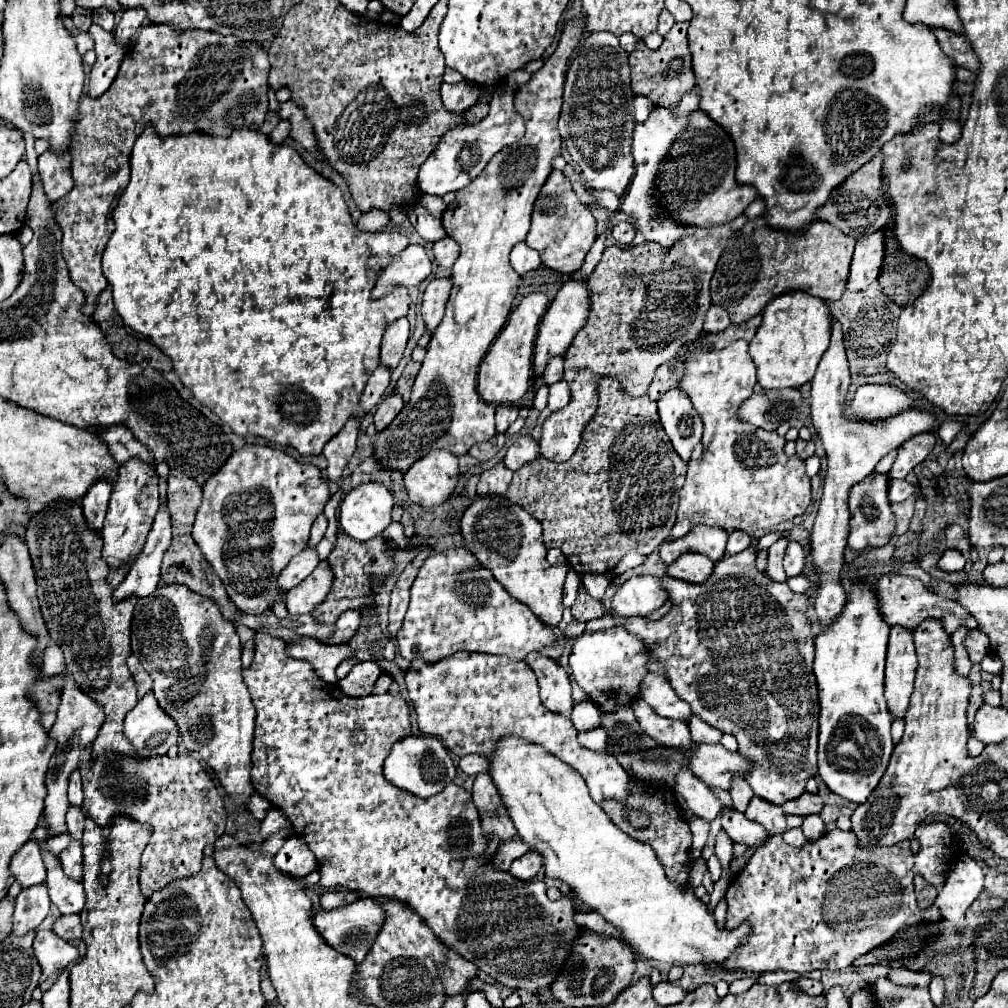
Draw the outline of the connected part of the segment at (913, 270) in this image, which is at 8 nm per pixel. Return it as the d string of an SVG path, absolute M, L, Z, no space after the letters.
M887 232L887 262L881 268L879 274L879 284L883 288L883 292L899 306L909 306L913 304L921 292L925 290L927 282L929 282L929 268L923 260L909 256L903 262L899 260L899 244L895 242L895 238L891 236L891 232Z

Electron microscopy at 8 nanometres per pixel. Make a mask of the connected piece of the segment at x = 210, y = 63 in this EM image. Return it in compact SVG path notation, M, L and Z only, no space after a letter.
M149 24L141 28L135 46L127 50L111 88L99 98L81 96L77 132L71 144L73 146L71 174L75 186L67 196L53 202L51 206L55 220L63 232L61 248L69 268L69 276L73 284L81 288L87 296L87 302L83 306L87 316L93 314L97 294L107 286L107 278L103 276L101 270L101 254L115 228L111 210L129 182L129 154L135 138L143 132L145 124L153 122L159 136L189 134L189 132L209 132L215 136L229 136L235 128L259 130L269 110L267 76L269 76L269 58L259 44L245 44L243 40L237 40L237 36L221 36L219 32L197 32L197 30L173 32L169 24Z

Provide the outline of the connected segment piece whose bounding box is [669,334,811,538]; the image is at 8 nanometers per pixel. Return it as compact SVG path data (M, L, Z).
M703 334L689 342L679 356L683 358L683 376L679 380L679 390L683 390L695 410L699 412L703 420L703 456L701 460L689 462L685 484L679 492L679 510L677 510L677 522L669 534L669 538L681 538L693 524L707 524L707 526L719 526L727 532L733 530L745 530L747 534L755 530L769 530L785 520L793 520L795 516L805 514L809 502L811 502L811 478L805 472L805 464L799 456L787 458L783 452L785 438L777 432L767 432L763 428L753 428L745 424L737 412L745 398L753 394L753 388L757 384L757 368L747 352L745 340L735 340L727 348L709 348L701 344Z

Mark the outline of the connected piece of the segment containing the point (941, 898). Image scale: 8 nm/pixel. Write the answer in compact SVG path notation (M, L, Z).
M961 856L945 882L943 892L935 898L935 906L941 908L943 918L951 920L957 926L957 932L965 932L965 908L981 894L983 890L983 870L981 866L969 858Z

